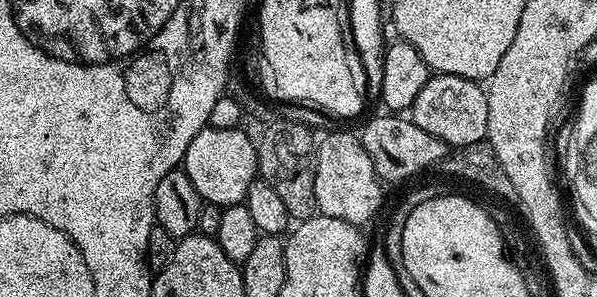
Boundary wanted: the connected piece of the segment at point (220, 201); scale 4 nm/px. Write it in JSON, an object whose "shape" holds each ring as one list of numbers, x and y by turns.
{"shape":[[203,129,189,143,181,166,188,179,197,187,200,198,209,205,238,205,246,202,251,184,257,180,259,151,249,134,237,129]]}

